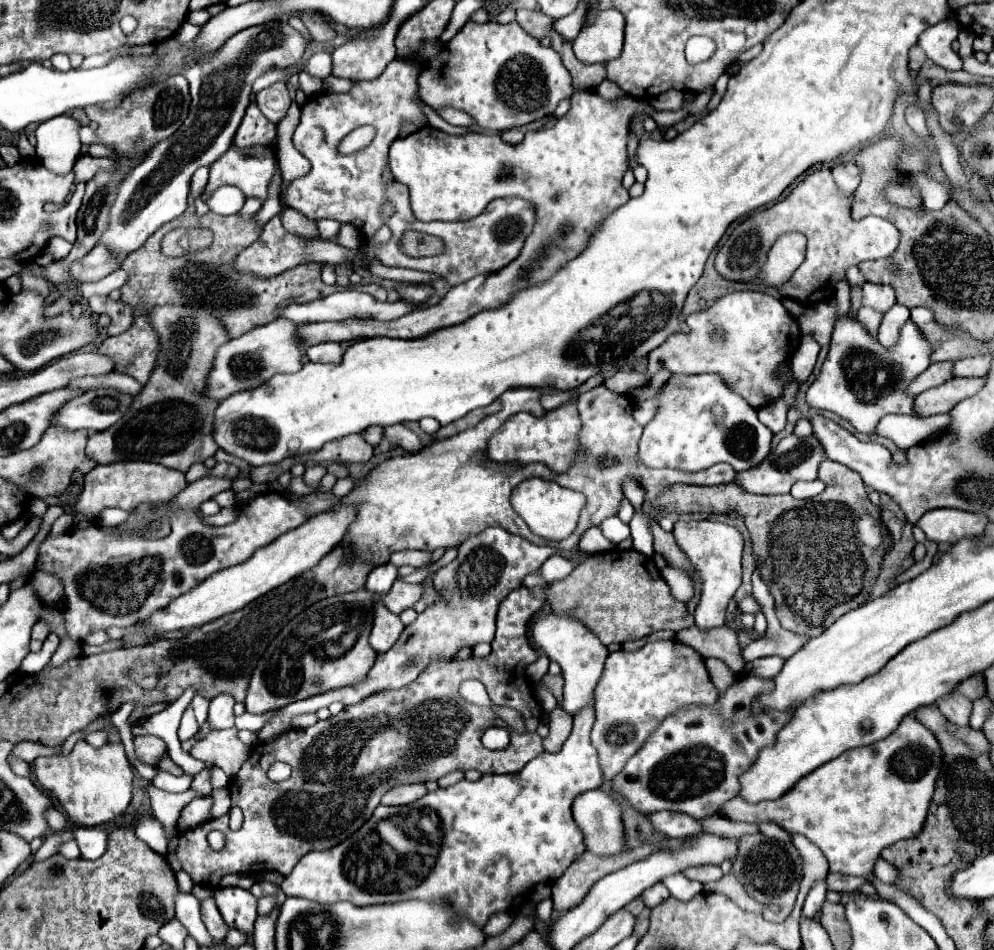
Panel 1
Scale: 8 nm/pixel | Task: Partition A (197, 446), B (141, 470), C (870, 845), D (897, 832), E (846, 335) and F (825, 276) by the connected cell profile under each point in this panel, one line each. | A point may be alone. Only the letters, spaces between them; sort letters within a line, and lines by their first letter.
A
B
C D
E
F

